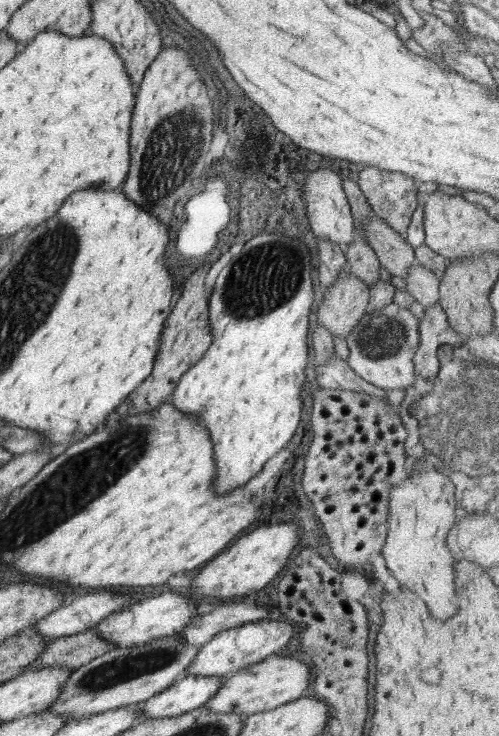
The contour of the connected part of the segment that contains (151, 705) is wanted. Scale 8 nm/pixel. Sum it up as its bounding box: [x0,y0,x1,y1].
[138,676,224,720]

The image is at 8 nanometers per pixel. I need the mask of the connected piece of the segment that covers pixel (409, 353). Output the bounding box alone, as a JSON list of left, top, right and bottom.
[345,303,420,390]

